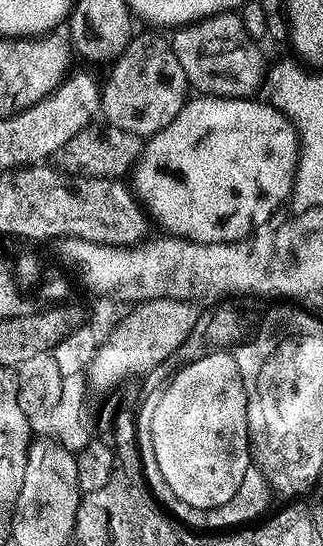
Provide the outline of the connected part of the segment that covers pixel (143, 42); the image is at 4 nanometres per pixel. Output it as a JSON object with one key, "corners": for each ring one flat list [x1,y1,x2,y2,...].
{"corners":[[140,34,129,39,127,48,108,67,109,79,101,86,100,113,103,118,105,114,108,125,140,136,152,136,167,128,184,108,187,83,170,43,153,34]]}

